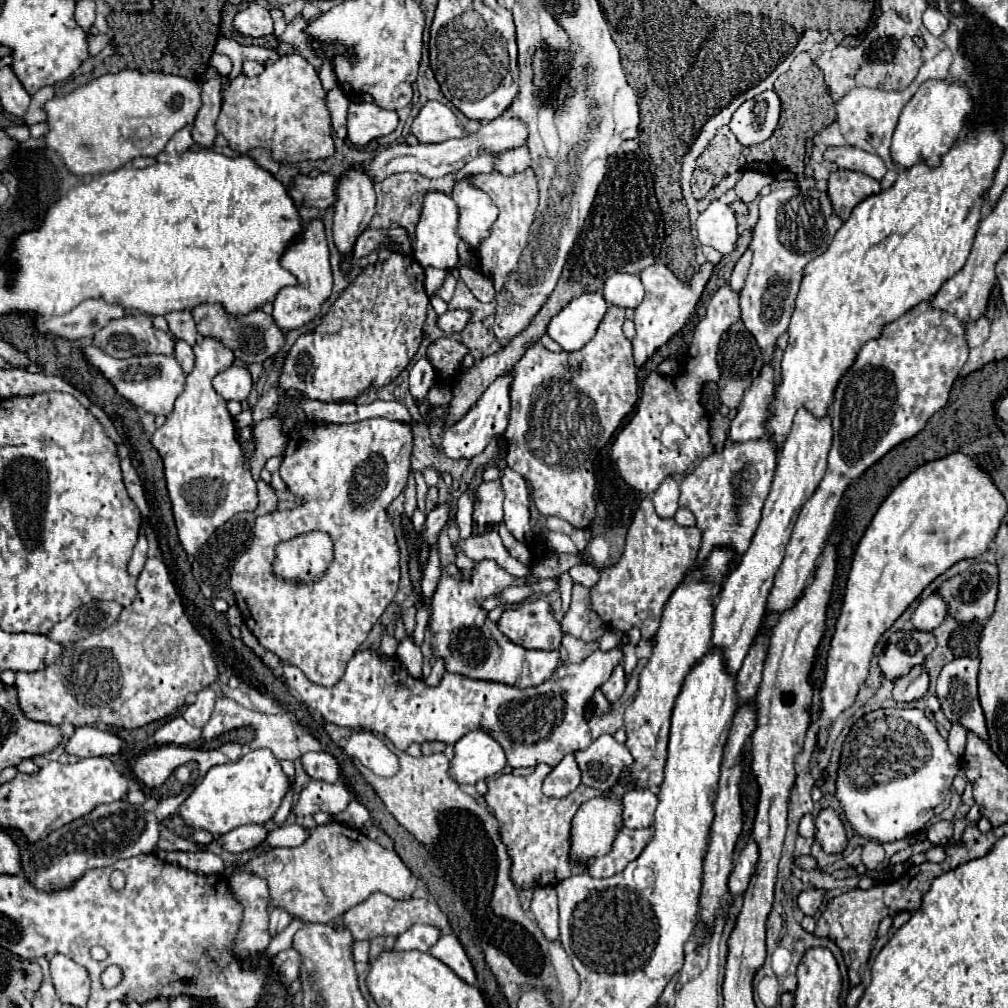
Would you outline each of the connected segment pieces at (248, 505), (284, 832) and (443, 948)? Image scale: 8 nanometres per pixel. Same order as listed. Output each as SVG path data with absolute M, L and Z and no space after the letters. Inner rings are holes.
M203 338L201 344L197 342L193 352L195 368L185 380L185 392L177 398L167 422L151 436L151 444L163 458L173 516L187 554L197 554L211 534L235 514L257 508L257 486L245 466L235 422L225 408L225 400L211 384L217 374L233 364L233 352L211 338Z
M287 824L269 834L265 844L269 846L301 846L309 838L309 828L301 824Z
M445 932L441 934L439 942L431 948L431 954L441 960L443 964L447 964L461 980L465 980L467 984L475 984L477 978L475 978L475 970L473 970L473 964L471 960L467 958L459 938L453 934L453 932Z

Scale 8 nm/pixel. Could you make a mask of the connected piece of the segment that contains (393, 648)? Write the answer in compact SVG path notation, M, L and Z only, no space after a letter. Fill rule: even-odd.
M385 634L385 636L383 636L383 642L381 642L379 650L377 650L377 654L383 656L383 658L393 658L395 652L397 652L397 640L395 640L393 636L387 636L387 634Z

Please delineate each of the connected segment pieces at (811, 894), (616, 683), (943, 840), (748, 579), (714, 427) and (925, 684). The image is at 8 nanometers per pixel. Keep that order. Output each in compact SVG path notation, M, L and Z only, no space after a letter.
M805 890L799 894L797 898L797 904L799 904L799 910L805 914L805 916L815 916L815 912L819 910L819 904L823 900L823 890Z
M617 666L611 674L611 678L601 686L601 692L605 694L605 698L609 702L617 702L621 698L625 690L625 674L623 674L623 666Z
M949 820L935 822L927 830L927 840L933 842L935 846L947 846L951 842L951 836L953 836L953 822L949 822Z
M799 408L791 432L777 456L777 470L771 484L771 492L763 506L763 516L759 528L751 540L749 550L743 554L741 564L727 576L721 586L721 592L715 602L713 614L713 646L721 648L725 654L725 664L729 672L739 672L743 658L753 644L753 638L763 622L767 610L767 598L775 584L775 574L781 568L785 546L791 538L795 520L799 516L801 506L809 500L809 496L819 486L825 468L827 468L827 452L831 448L831 418L829 414L817 418L809 410Z
M737 409L730 411L729 416L723 416L721 412L715 412L711 416L711 442L715 452L719 452L727 440L727 430L729 430L730 420L737 414Z
M915 666L907 676L895 680L893 698L895 702L915 702L925 696L929 688L929 676L923 666Z

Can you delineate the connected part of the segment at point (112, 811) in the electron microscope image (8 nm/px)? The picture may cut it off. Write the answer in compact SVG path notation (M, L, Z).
M127 800L101 804L87 816L65 824L35 844L29 844L21 856L23 876L41 890L65 888L81 878L81 874L89 868L103 868L121 858L151 854L157 850L157 842L159 822L153 812L147 812L141 804L131 804Z

